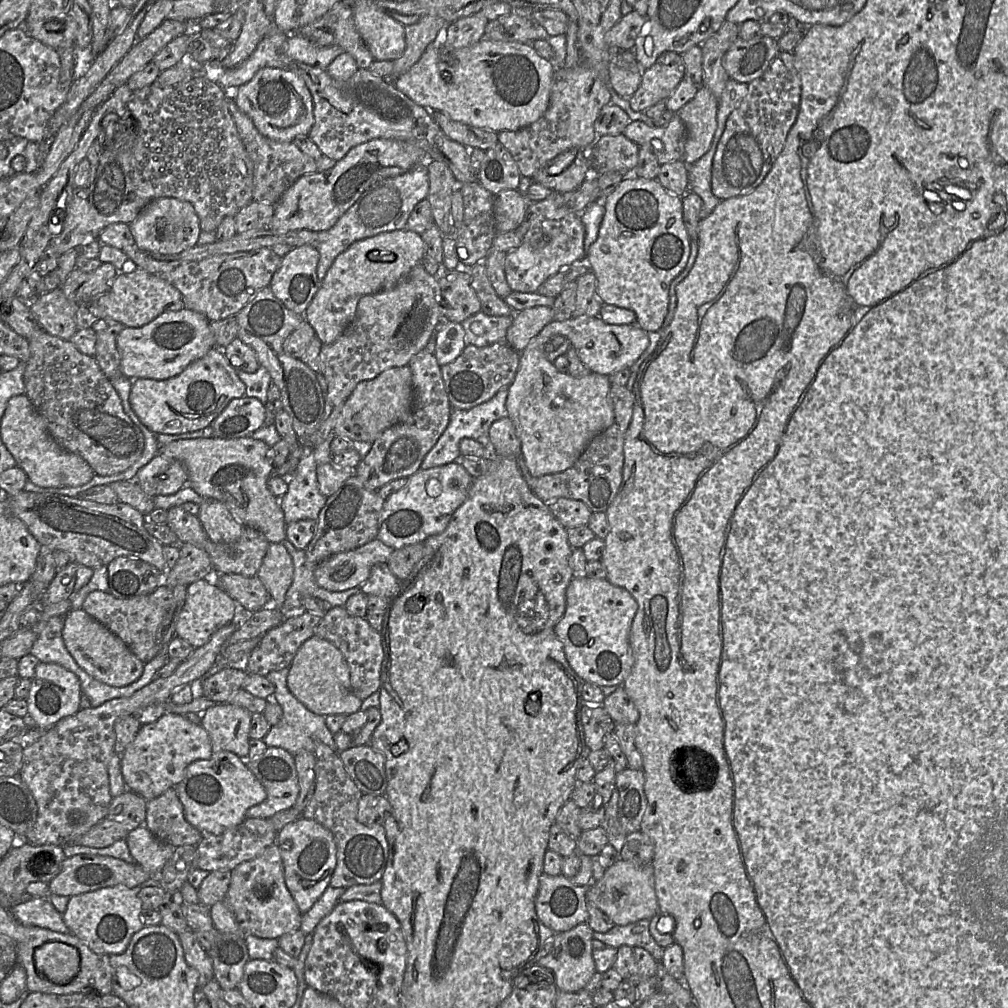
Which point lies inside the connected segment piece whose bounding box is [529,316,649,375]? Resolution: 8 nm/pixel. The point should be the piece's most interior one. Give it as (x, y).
(605, 348)

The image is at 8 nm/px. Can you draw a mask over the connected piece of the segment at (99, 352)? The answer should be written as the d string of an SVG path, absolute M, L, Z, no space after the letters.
M99 318L92 326L96 334L96 359L108 379L120 374L120 355L117 349L117 336L125 326L111 318Z

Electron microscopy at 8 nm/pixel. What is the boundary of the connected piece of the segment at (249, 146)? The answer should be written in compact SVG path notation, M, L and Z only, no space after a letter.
M236 91L226 92L229 111L247 154L254 166L253 200L276 204L284 192L303 175L317 172L316 160L304 154L293 142L279 142L262 135L253 121L235 103Z

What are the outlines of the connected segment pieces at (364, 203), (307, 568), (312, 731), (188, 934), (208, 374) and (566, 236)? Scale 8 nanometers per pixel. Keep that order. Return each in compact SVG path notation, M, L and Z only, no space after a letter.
M421 163L406 173L384 178L372 184L330 229L318 232L315 249L320 256L316 269L319 288L325 277L326 268L332 263L331 260L347 246L380 233L407 229L406 223L410 213L418 202L427 198L428 190L427 163Z
M287 538L283 544L291 555L294 565L293 581L281 609L285 616L300 612L303 607L303 599L309 596L320 598L328 602L331 607L345 607L351 596L361 592L361 588L358 587L343 592L331 592L322 588L314 574L317 566L307 559L305 550L296 548Z
M289 667L279 671L272 671L266 677L275 686L275 692L272 699L277 702L283 710L281 720L272 726L268 734L262 739L268 747L283 748L293 756L301 751L314 753L317 743L323 743L336 750L334 734L332 734L327 725L325 717L308 710L289 690L287 678Z
M188 927L178 934L187 964L198 973L198 990L214 979L212 960L199 943L195 931Z
M214 347L174 377L132 380L129 403L149 430L155 434L175 435L209 426L232 399L244 397L245 391L245 384L239 379L223 349Z
M553 193L544 200L529 202L525 219L519 226L522 242L516 249L506 253L504 260L506 280L512 291L536 292L543 282L563 267L586 257L585 226L581 213L567 208L560 193Z

